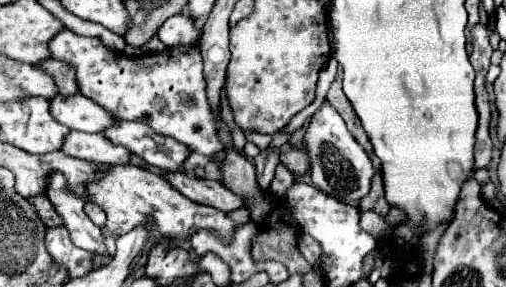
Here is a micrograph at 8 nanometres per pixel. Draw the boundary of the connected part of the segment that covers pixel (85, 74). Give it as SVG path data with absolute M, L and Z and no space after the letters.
M63 30L49 42L49 50L53 58L77 68L79 92L105 110L111 110L115 118L133 122L145 120L159 134L167 134L203 156L215 156L225 148L219 140L215 114L207 100L199 44L175 46L159 54L143 54L135 60L109 50L99 38L87 38Z

